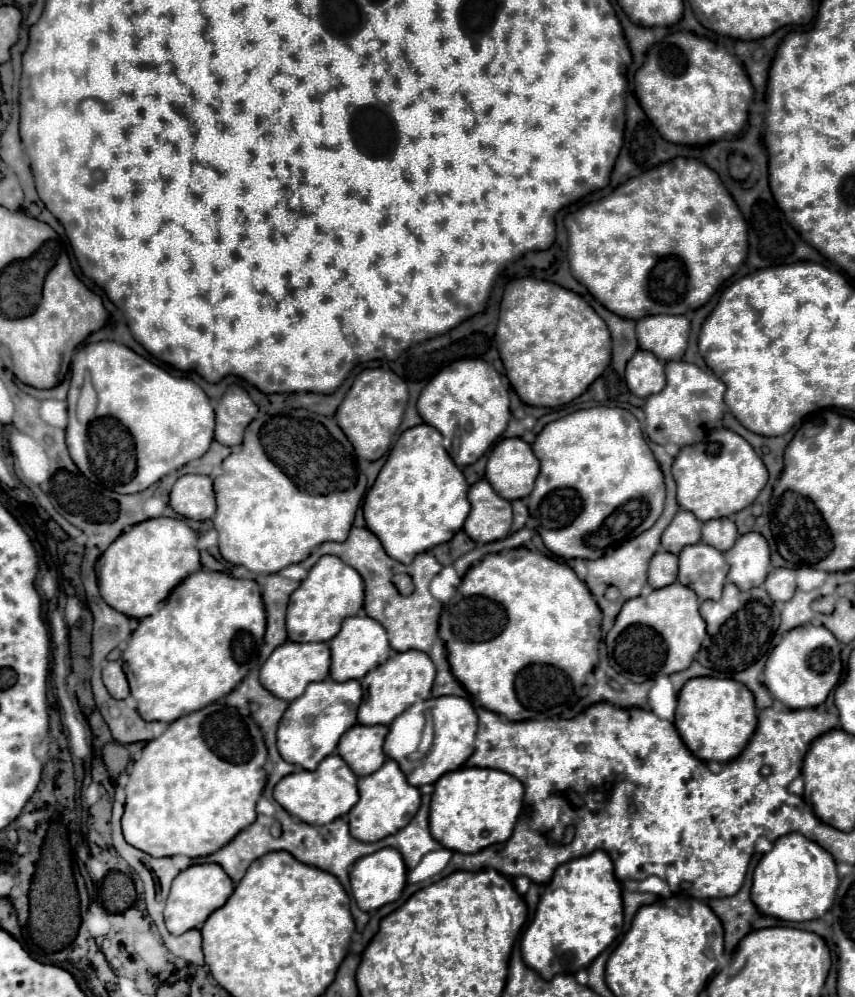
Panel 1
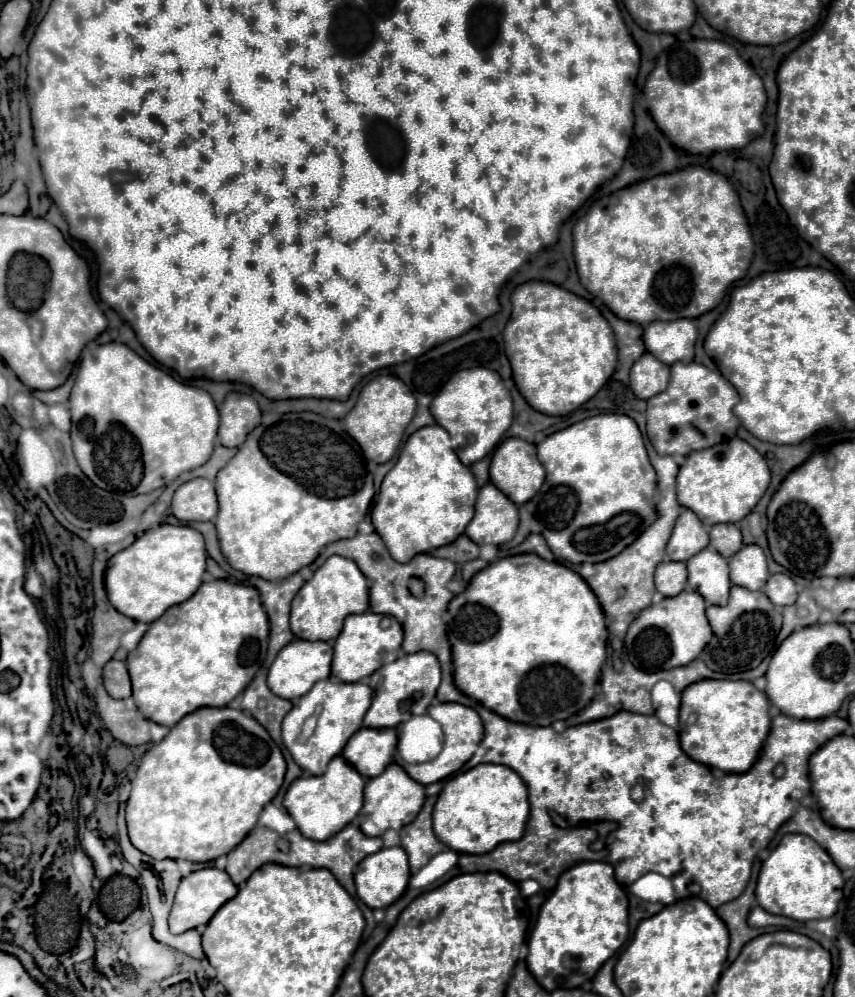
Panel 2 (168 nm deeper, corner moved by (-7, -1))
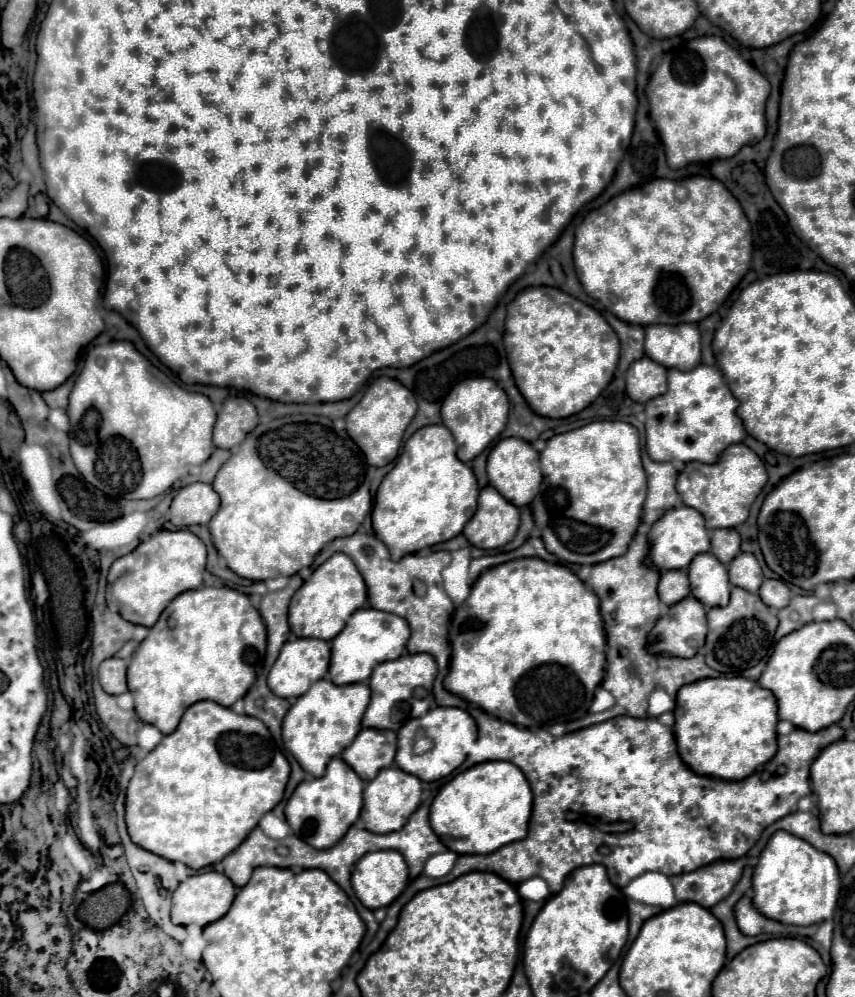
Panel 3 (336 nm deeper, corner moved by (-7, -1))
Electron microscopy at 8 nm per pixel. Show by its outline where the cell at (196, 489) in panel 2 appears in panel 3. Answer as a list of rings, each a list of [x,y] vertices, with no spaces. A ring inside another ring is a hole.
[[[188,484],[178,490],[170,506],[170,522],[178,528],[192,524],[208,524],[220,506],[220,496],[210,484]]]

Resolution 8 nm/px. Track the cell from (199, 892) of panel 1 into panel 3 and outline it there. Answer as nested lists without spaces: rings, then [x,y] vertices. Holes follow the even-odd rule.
[[[216,870],[194,874],[194,876],[186,878],[176,888],[176,894],[172,896],[172,922],[180,924],[180,926],[188,926],[188,924],[206,926],[210,922],[216,922],[218,918],[222,918],[228,912],[234,896],[236,896],[236,886],[228,880],[226,874],[216,872]]]

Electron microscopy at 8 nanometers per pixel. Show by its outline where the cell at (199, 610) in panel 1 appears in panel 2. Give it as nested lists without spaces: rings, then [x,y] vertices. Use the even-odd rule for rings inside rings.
[[[226,580],[204,582],[186,602],[168,608],[140,640],[138,648],[128,654],[128,672],[132,680],[132,698],[144,718],[174,726],[186,714],[200,706],[228,706],[254,678],[266,658],[268,616],[262,610],[260,594],[252,586],[230,584]]]

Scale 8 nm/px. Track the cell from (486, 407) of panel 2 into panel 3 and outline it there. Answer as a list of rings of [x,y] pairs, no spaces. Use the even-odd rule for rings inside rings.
[[[468,378],[450,390],[446,400],[442,402],[440,414],[442,424],[454,434],[454,440],[458,444],[458,458],[462,462],[474,460],[502,434],[508,422],[508,410],[508,396],[492,378]]]

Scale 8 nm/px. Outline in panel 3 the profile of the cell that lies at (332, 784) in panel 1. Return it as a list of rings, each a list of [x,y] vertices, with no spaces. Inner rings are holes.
[[[332,758],[328,762],[326,774],[322,778],[310,778],[302,780],[296,790],[292,792],[288,804],[286,804],[286,820],[292,828],[292,832],[308,842],[310,846],[324,850],[334,846],[346,832],[348,828],[356,822],[362,810],[362,790],[364,782],[358,778],[358,774],[342,760],[342,758]]]

